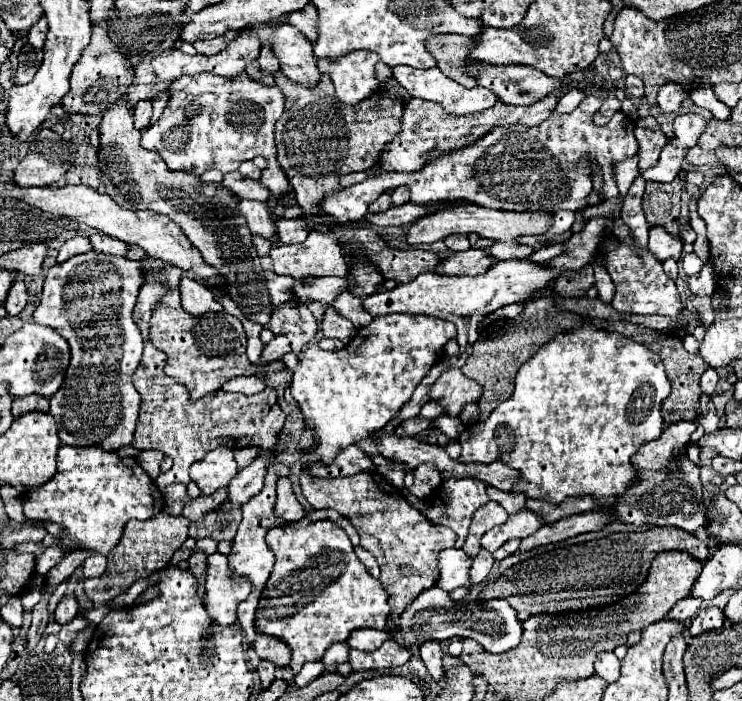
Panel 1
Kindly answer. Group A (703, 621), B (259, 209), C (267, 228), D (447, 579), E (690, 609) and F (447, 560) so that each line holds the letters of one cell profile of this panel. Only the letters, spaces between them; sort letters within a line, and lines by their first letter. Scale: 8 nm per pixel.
A
B C
D F
E

